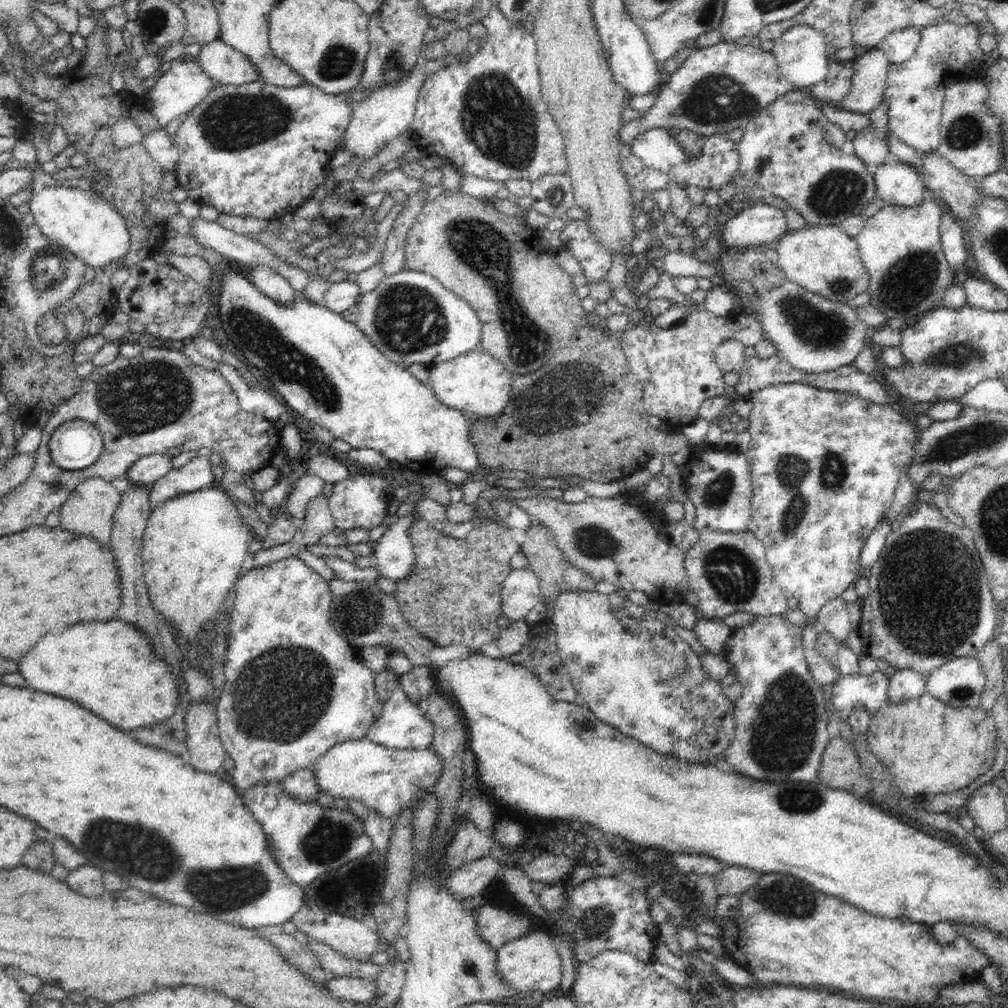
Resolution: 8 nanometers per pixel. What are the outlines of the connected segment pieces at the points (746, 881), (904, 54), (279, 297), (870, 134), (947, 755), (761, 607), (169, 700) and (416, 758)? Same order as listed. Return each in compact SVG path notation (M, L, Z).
M740 866L725 867L715 876L716 892L720 896L739 895L760 880L762 873Z
M908 27L891 32L878 46L891 64L902 64L910 60L920 44L918 29Z
M269 266L250 267L253 268L250 280L264 296L269 296L274 302L284 306L288 306L296 300L295 290L275 268Z
M882 100L872 112L868 112L872 121L868 131L860 132L853 140L854 154L870 171L874 168L888 164L891 161L891 152L887 145L888 140L888 111L885 100Z
M929 692L918 698L894 702L894 704L886 700L884 706L880 706L880 710L876 710L871 715L867 734L871 753L886 765L892 781L906 797L950 794L968 786L990 770L994 764L998 741L995 720L990 716L990 712L984 712L979 706L954 708L941 700L936 700Z
M749 529L744 532L716 532L704 530L698 533L698 540L686 548L684 567L688 575L688 586L698 596L696 610L703 619L718 619L733 612L749 612L756 617L782 617L788 612L788 594L781 588L770 570L764 545Z
M120 620L74 624L64 628L60 634L46 634L24 658L18 660L17 672L24 677L26 689L72 700L118 730L133 731L161 723L179 707L177 682L170 674L168 664L156 658L148 638L140 630Z
M364 736L360 740L335 744L315 762L314 767L319 794L329 794L333 800L338 798L344 801L358 800L380 817L395 820L395 817L414 800L418 788L430 789L434 786L440 776L442 763L440 757L429 747L416 750L392 750L374 744Z

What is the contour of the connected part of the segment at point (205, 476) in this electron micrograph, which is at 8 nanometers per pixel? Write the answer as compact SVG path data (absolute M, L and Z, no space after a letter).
M201 452L193 457L181 469L173 469L163 478L156 480L150 486L149 503L151 510L156 510L162 502L176 498L186 492L194 492L208 488L216 484L215 477L211 472L208 453Z

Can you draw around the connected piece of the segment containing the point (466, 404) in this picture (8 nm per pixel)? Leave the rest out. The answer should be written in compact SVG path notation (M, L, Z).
M468 352L450 362L428 367L430 377L427 383L438 401L448 408L458 410L474 418L491 417L504 412L510 400L514 376L506 371L500 361L486 352Z

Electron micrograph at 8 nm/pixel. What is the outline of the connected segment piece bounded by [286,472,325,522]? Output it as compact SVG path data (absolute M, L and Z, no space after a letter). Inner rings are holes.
M306 472L302 478L295 482L295 487L291 490L287 502L287 510L292 517L300 522L304 521L306 516L306 506L308 502L322 494L325 482L318 476L314 476Z

